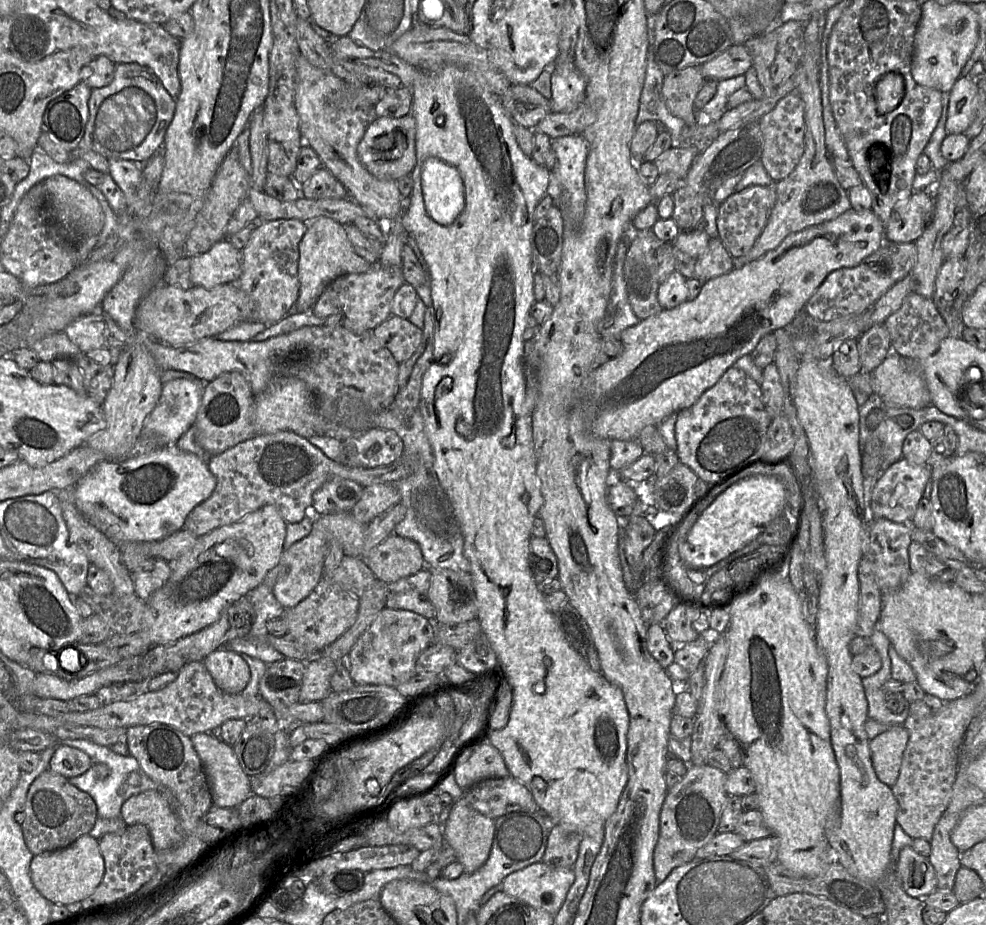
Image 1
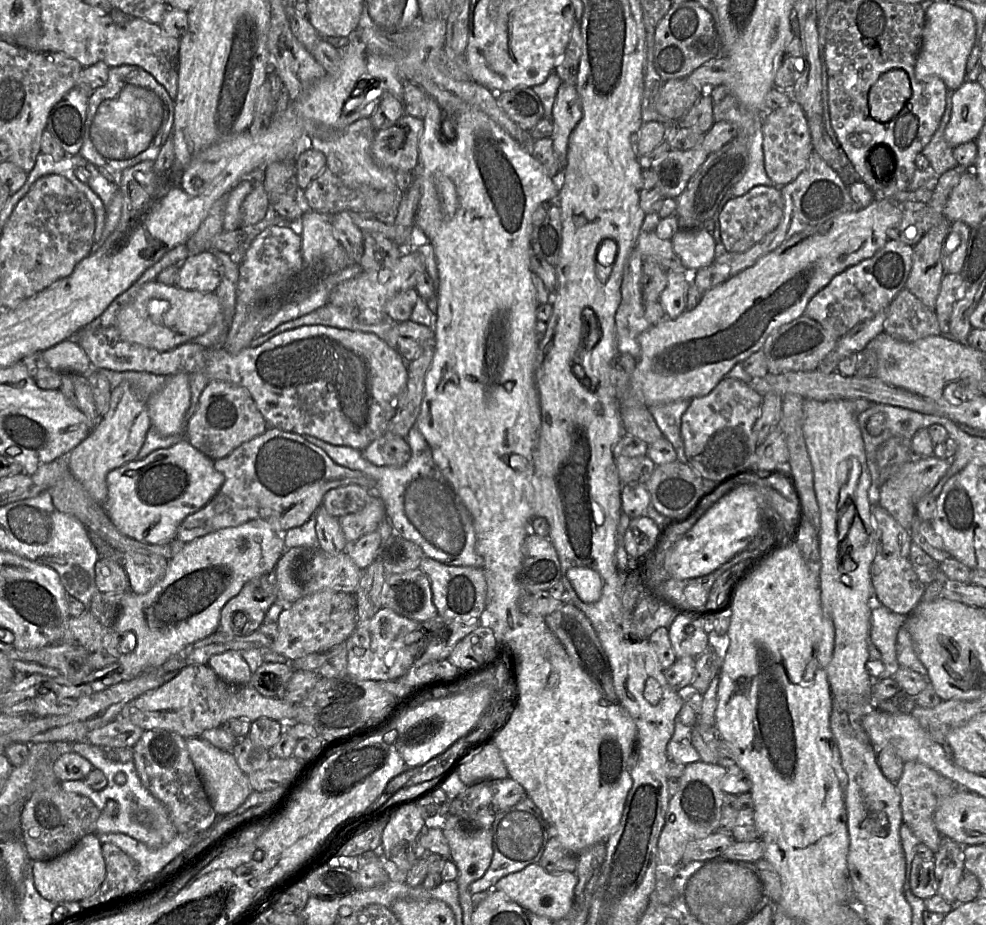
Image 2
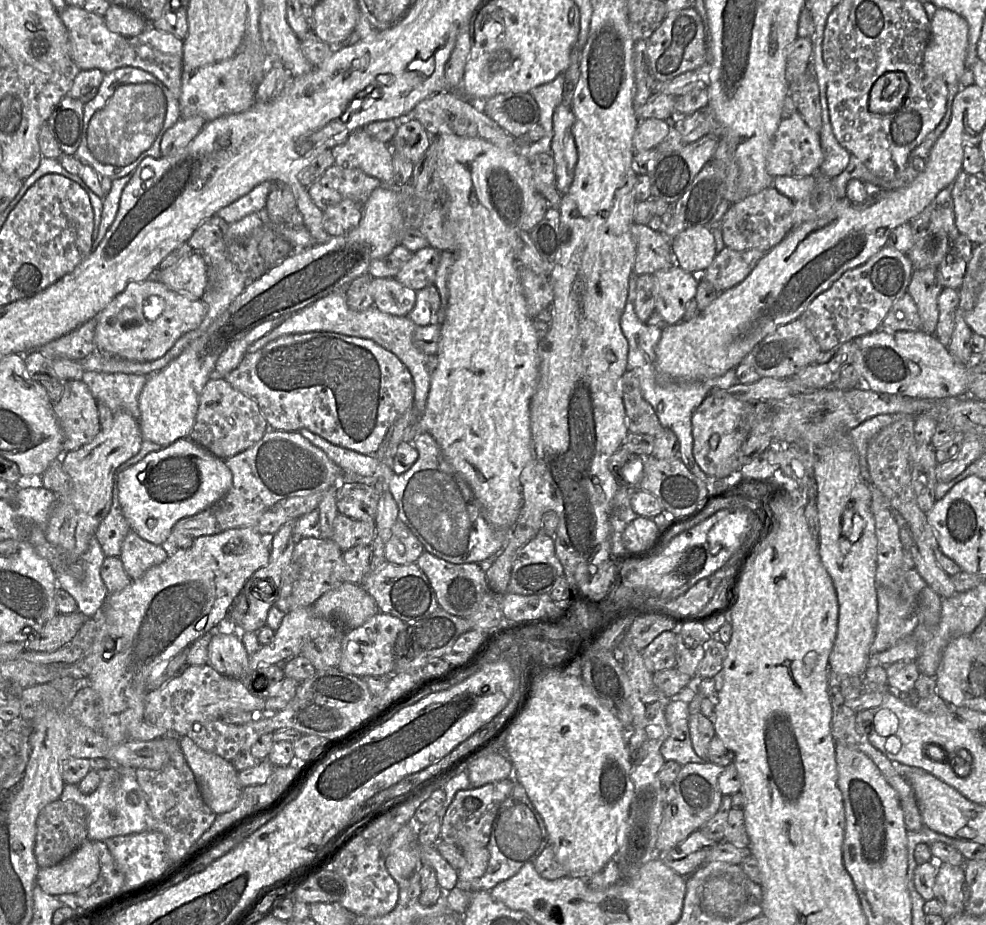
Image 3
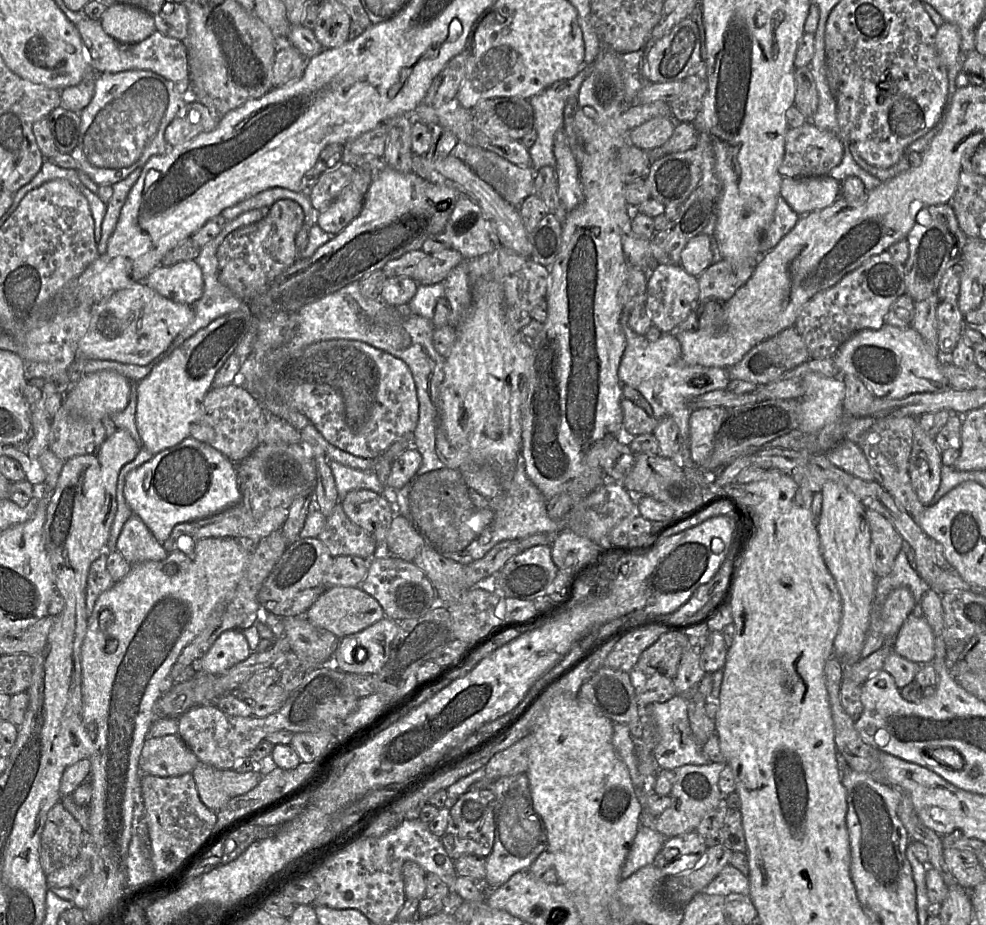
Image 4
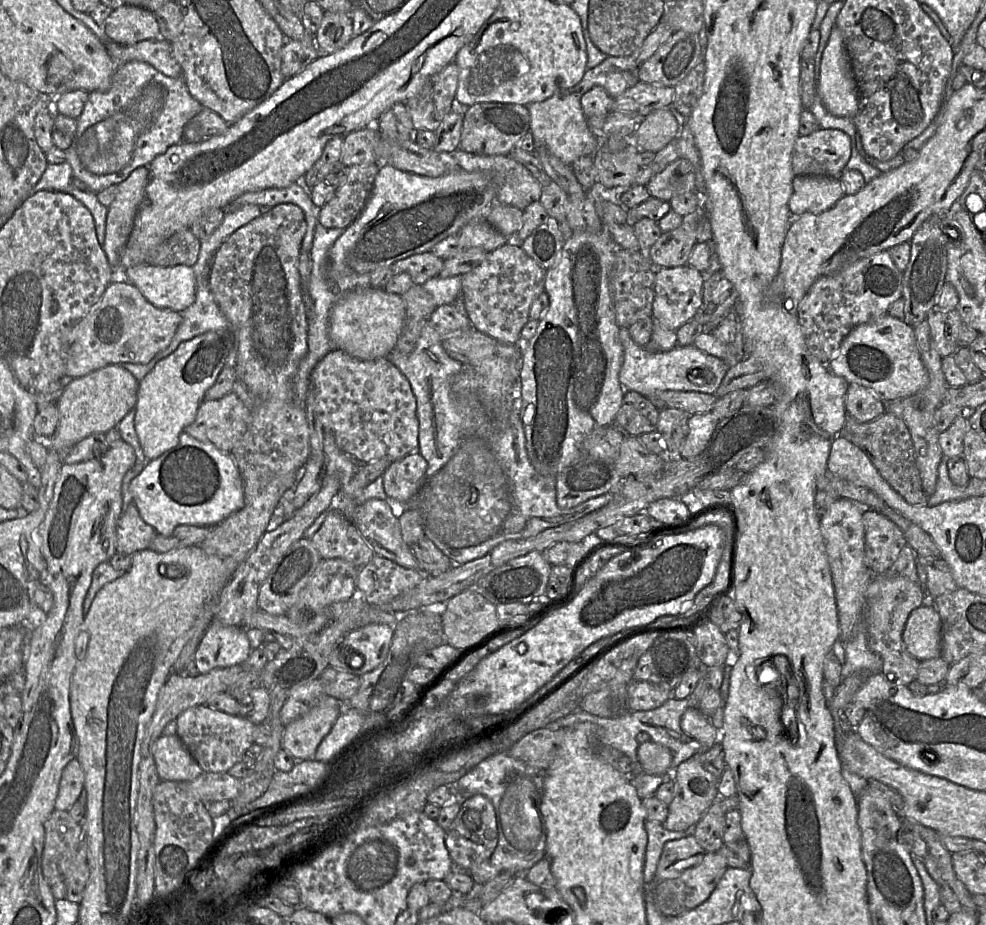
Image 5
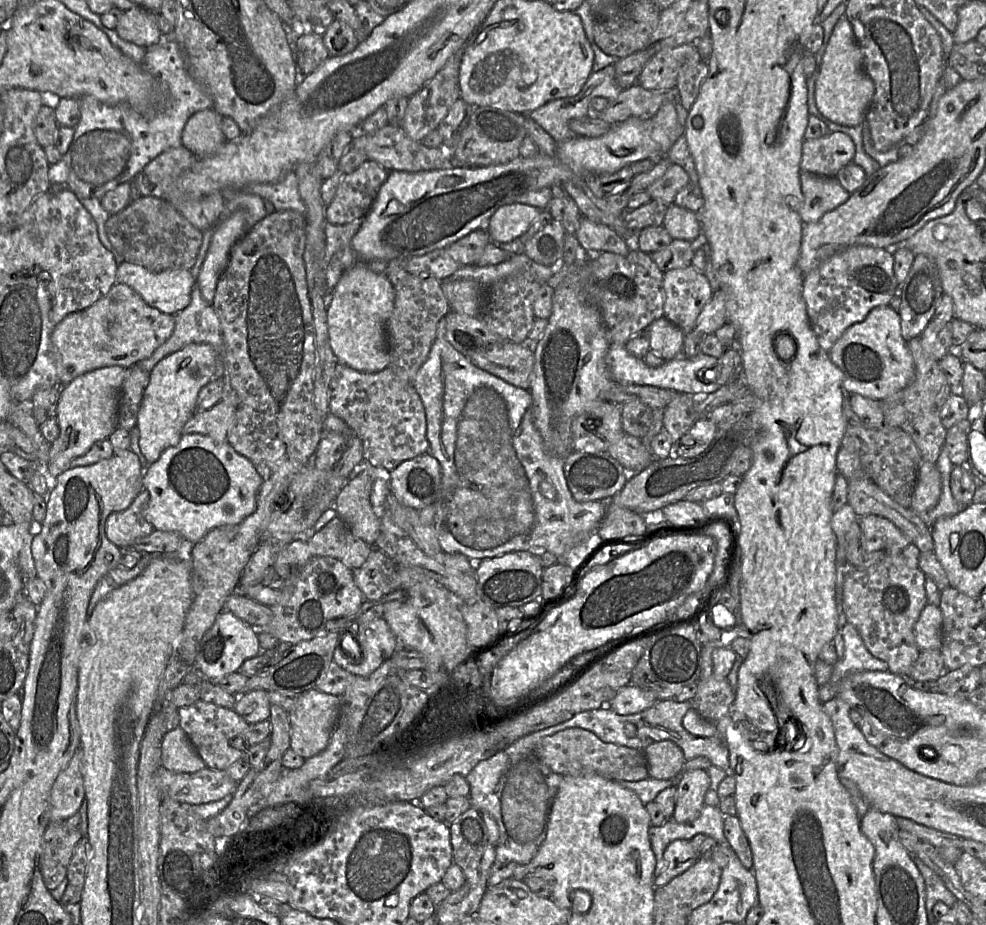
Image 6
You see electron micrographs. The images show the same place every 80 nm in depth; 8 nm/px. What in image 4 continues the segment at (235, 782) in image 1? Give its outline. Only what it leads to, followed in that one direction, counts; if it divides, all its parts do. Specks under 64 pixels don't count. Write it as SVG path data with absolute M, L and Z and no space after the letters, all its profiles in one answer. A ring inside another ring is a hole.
M200 761L192 771L201 801L214 812L220 811L230 800L219 782L219 771Z

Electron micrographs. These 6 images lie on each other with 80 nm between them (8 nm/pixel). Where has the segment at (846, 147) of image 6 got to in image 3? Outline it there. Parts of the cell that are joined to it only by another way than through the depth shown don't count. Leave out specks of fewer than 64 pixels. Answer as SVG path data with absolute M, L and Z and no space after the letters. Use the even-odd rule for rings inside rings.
M795 112L789 118L782 118L775 133L772 147L767 155L766 169L773 177L790 176L803 177L817 175L824 160L820 134L814 132Z

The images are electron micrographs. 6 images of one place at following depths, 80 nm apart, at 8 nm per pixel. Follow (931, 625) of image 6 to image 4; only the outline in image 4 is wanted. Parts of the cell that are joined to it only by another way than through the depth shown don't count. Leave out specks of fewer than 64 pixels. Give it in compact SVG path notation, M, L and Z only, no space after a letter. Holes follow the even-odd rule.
M917 604L894 638L893 651L920 665L931 663L935 657L935 636Z

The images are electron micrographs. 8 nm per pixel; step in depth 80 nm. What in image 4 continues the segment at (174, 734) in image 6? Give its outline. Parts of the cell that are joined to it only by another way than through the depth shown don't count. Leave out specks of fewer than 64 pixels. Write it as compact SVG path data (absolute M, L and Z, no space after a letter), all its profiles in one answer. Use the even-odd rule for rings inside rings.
M178 734L148 737L141 751L142 774L160 777L192 773L199 760Z

